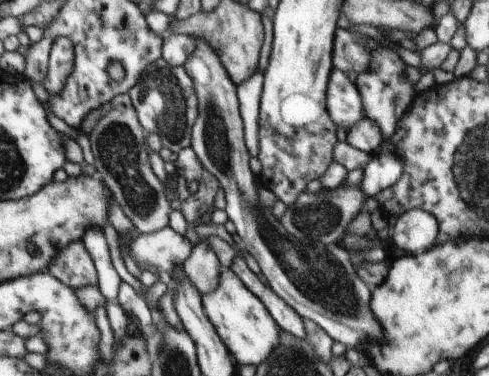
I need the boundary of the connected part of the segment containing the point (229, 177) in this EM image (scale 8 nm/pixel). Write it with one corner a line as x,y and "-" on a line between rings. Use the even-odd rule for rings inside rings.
196,39
193,55
183,65
191,77
198,98
197,123
193,127
191,147
203,170
217,179
225,192
229,227
241,237
242,246
257,261
269,286
302,320
317,323
331,339
347,348
363,343
383,341
383,327
370,309
373,288
367,285
351,263
350,253
340,244
323,245
311,239
298,239
283,229
272,209
259,203
254,175
249,166
250,154
243,141
243,121
239,115
237,87
229,79
219,55
203,41

